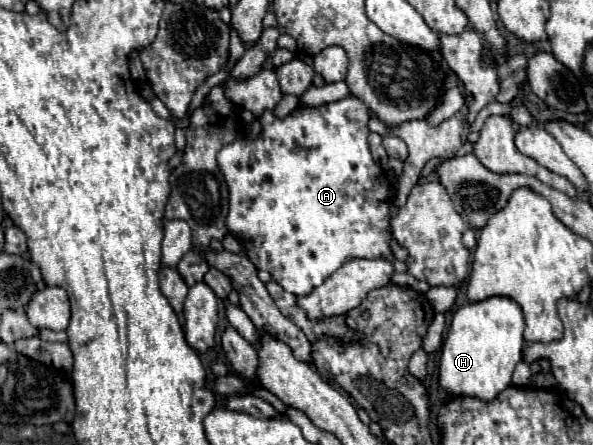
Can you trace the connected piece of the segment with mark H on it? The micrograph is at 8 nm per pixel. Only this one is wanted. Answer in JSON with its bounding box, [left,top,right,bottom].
[438,297,524,403]

